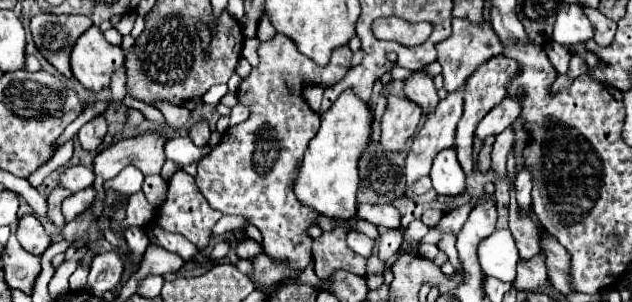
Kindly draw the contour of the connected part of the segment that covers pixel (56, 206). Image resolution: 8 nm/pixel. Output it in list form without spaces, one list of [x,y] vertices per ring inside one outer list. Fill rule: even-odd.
[[[58,187],[58,189],[54,189],[52,193],[50,193],[50,197],[48,197],[48,219],[56,225],[56,227],[64,227],[66,225],[66,219],[64,219],[64,215],[62,215],[62,201],[66,199],[66,197],[70,197],[72,193],[68,191],[68,189],[62,189],[62,187]]]

